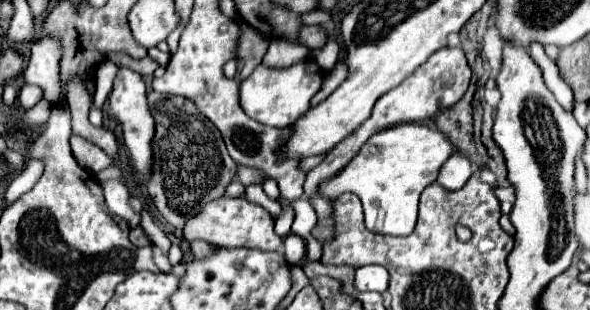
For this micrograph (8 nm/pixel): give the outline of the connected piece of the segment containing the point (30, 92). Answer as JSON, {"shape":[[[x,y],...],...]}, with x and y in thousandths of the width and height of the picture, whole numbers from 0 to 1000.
{"shape":[[[39,274],[36,300],[32,300],[32,339],[42,352],[59,345],[66,326],[73,319],[73,287],[63,274]]]}

